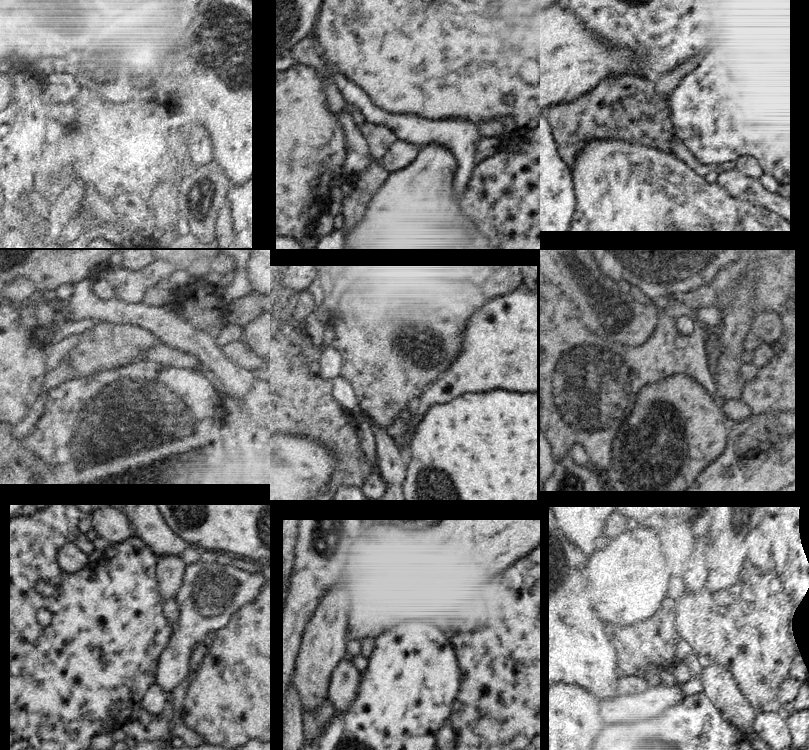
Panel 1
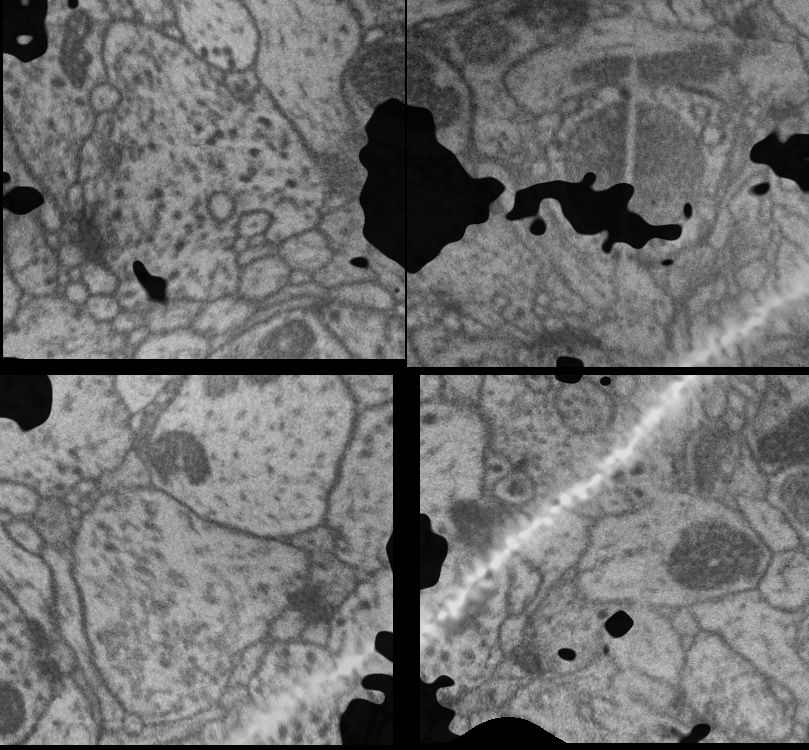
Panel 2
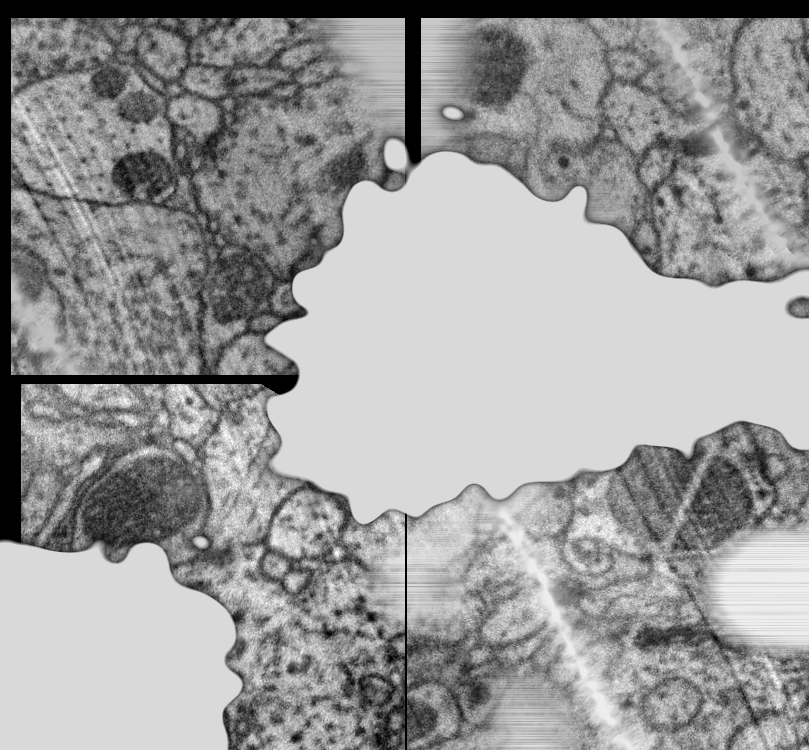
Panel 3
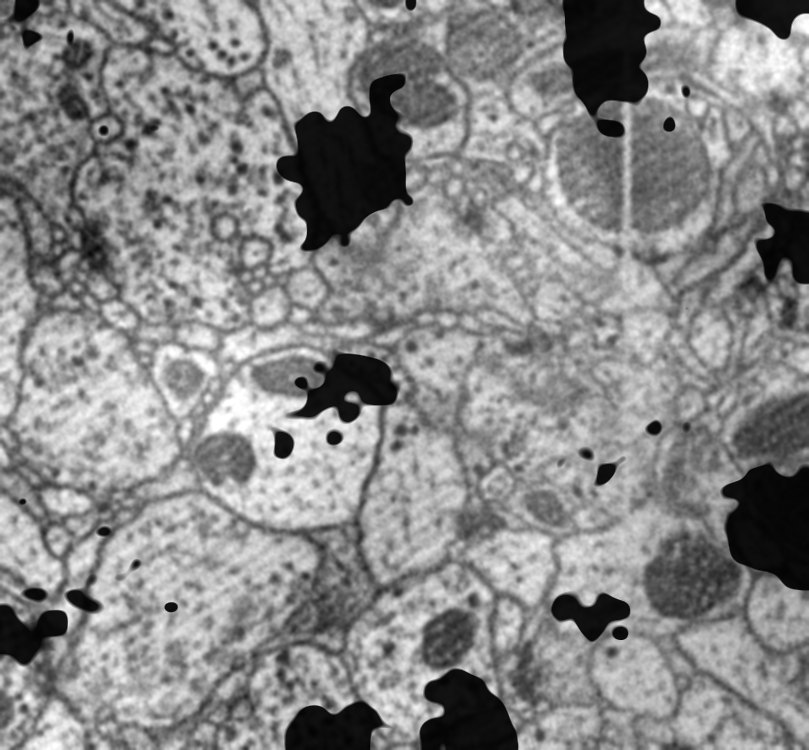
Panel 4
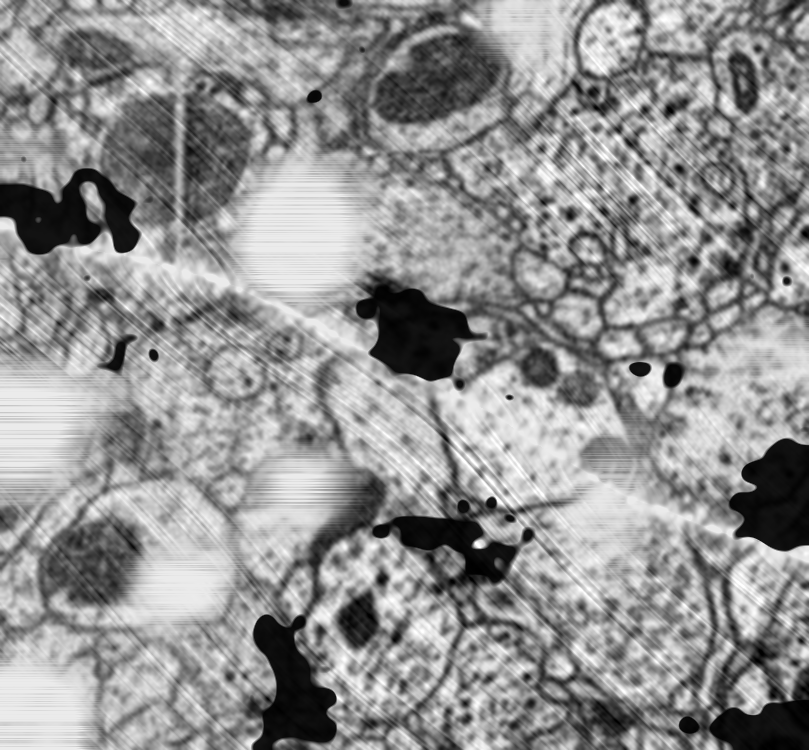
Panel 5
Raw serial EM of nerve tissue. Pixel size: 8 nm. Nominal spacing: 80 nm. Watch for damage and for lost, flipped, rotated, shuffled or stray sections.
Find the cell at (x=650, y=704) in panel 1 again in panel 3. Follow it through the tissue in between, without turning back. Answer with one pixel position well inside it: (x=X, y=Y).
(x=656, y=166)

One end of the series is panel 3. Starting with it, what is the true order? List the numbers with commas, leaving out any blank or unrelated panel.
3, 5, 2, 4, 1

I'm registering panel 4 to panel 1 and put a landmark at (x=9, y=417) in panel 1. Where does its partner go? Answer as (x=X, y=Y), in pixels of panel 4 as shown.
(x=705, y=54)

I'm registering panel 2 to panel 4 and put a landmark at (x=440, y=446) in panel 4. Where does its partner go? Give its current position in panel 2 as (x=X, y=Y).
(x=456, y=449)

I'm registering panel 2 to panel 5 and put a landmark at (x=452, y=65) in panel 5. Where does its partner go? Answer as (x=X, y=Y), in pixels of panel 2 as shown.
(x=392, y=71)

